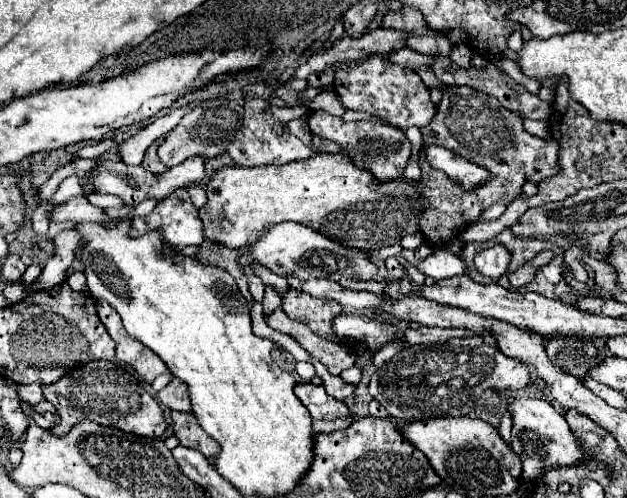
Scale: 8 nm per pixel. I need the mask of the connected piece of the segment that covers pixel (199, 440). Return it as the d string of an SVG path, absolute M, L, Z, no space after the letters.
M171 412L171 422L173 422L173 432L179 438L181 446L195 448L199 450L205 458L213 458L219 454L219 446L213 438L209 438L201 426L197 426L197 418L187 412Z

